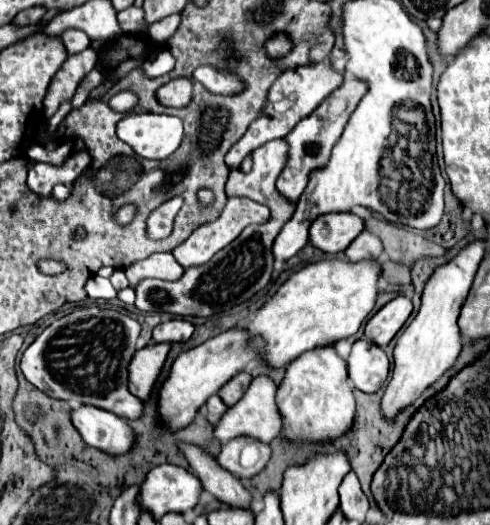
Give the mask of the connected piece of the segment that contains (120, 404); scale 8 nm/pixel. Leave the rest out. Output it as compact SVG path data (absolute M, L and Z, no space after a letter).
M96 305L76 309L62 319L52 321L34 343L22 353L20 369L28 383L72 405L94 405L124 419L138 419L142 401L136 399L128 387L128 363L136 353L136 339L140 323L114 309L100 309Z

